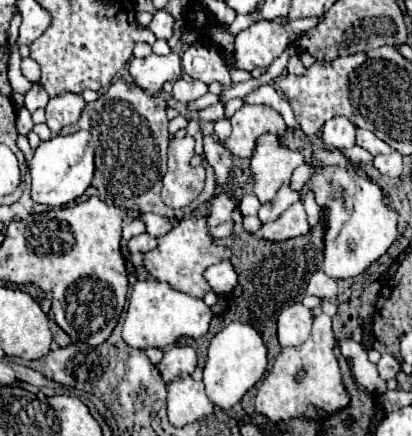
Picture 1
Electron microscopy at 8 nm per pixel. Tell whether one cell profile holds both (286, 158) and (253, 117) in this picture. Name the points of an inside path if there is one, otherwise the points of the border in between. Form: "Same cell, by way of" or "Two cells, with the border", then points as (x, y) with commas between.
Two cells, with the border (247, 162), (254, 152), (258, 137), (266, 133), (273, 133), (285, 139)

